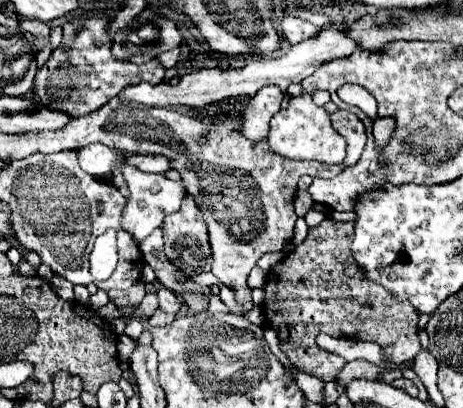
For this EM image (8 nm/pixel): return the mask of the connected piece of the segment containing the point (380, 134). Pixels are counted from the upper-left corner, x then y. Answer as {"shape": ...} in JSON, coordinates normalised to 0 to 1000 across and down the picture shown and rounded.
{"shape":[[[810,292],[810,306],[806,306],[806,336],[814,341],[814,355],[819,360],[832,360],[840,336],[844,336],[844,321],[853,311],[853,297],[849,292]]]}

